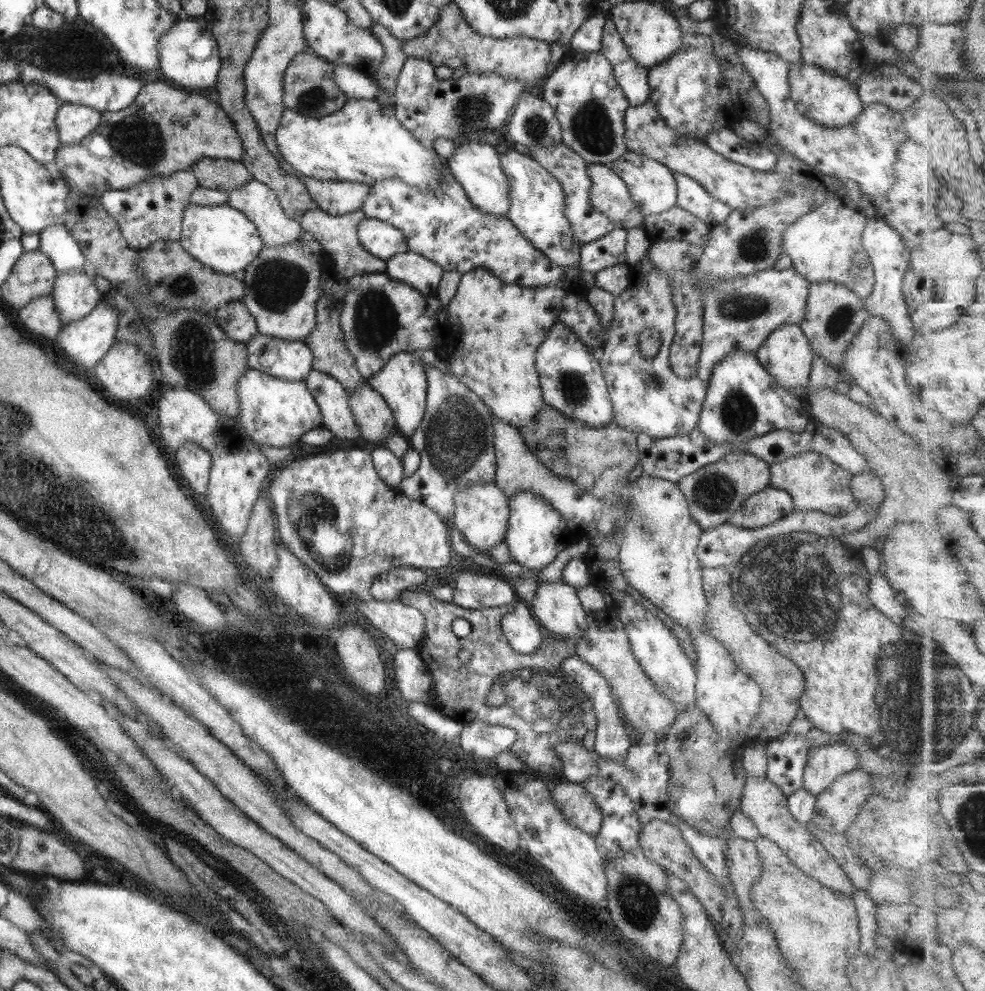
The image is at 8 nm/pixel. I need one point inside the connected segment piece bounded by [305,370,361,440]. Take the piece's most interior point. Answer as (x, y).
(332, 398)

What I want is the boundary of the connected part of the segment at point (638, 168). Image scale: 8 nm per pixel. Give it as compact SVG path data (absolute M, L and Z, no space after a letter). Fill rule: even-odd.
M628 151L615 160L610 167L626 183L630 198L637 205L643 218L666 212L677 204L677 182L674 180L673 171L665 164Z

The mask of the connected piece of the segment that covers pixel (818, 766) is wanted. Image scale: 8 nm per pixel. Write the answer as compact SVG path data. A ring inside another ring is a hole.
M846 745L822 746L810 749L804 769L802 787L818 797L836 778L857 769L859 755L855 748Z

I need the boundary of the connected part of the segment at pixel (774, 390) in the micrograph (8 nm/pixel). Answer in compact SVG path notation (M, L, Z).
M735 351L726 355L714 366L710 385L703 404L697 428L712 444L739 446L743 442L764 436L767 432L789 430L796 434L804 432L807 418L802 414L802 402L782 388L758 362L754 352Z

